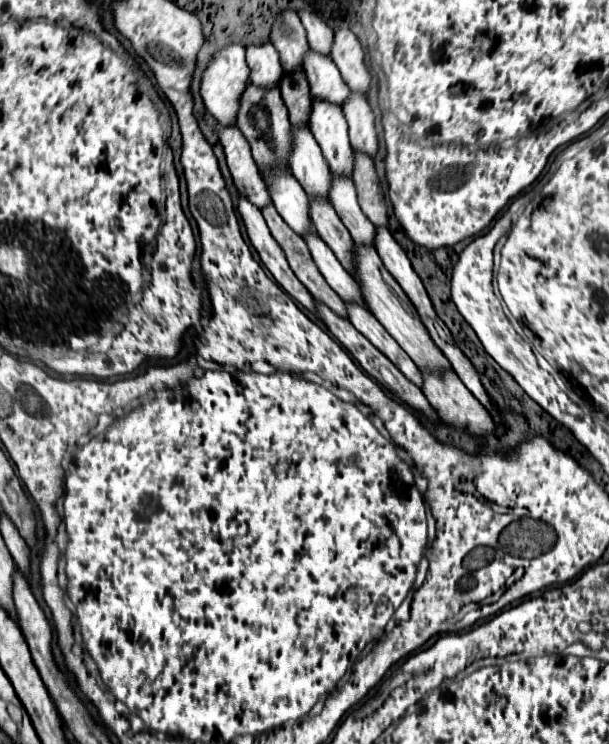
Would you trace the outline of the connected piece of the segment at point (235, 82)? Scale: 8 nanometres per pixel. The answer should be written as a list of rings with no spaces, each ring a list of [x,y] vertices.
[[[236,42],[214,52],[208,66],[204,68],[204,74],[202,74],[202,80],[200,80],[200,96],[206,104],[206,110],[222,126],[234,124],[234,112],[238,110],[238,96],[242,94],[242,88],[246,88],[246,84],[248,84],[248,74],[250,74],[250,68],[246,66],[244,46],[236,44]]]

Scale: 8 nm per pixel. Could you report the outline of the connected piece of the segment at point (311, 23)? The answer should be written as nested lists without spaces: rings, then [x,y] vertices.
[[[300,10],[300,20],[308,32],[308,44],[316,52],[326,52],[330,54],[330,44],[332,44],[332,28],[326,24],[322,14],[312,12],[312,10]]]

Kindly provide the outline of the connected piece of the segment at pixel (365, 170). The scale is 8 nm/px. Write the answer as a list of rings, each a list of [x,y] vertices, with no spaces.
[[[354,150],[354,168],[350,176],[354,180],[354,186],[358,192],[358,204],[362,212],[368,216],[368,220],[374,226],[386,226],[388,216],[386,216],[384,192],[368,154]]]

